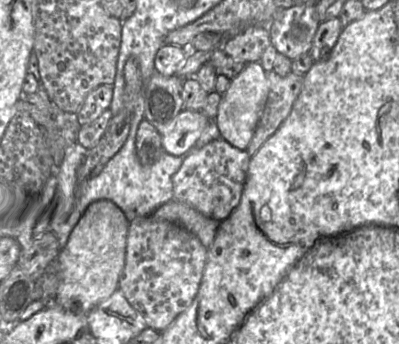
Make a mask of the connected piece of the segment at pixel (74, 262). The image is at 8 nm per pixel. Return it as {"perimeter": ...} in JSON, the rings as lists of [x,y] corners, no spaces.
{"perimeter":[[[108,199],[89,203],[76,217],[67,241],[59,252],[60,282],[53,304],[71,312],[88,312],[118,289],[126,258],[127,225],[118,206]]]}

